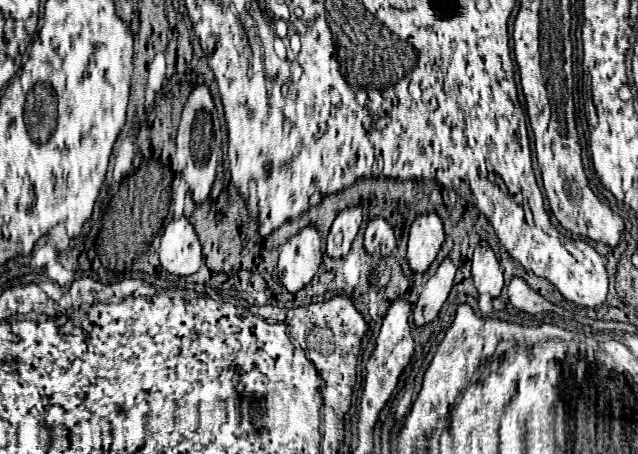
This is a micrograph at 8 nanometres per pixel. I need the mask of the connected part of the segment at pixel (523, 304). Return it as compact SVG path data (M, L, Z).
M512 278L512 282L508 284L508 296L510 296L510 302L512 302L514 308L532 315L551 311L562 316L562 310L565 310L562 307L546 302L522 278Z

